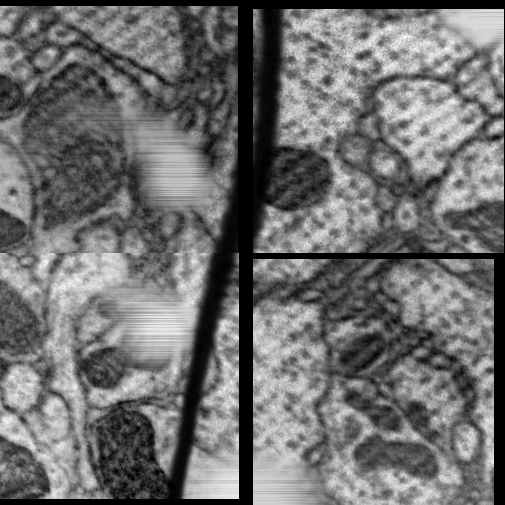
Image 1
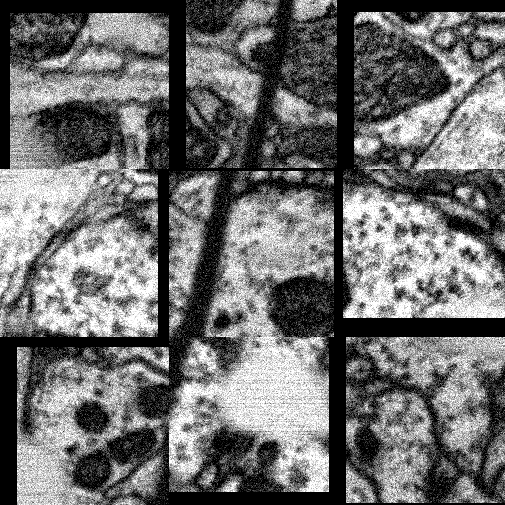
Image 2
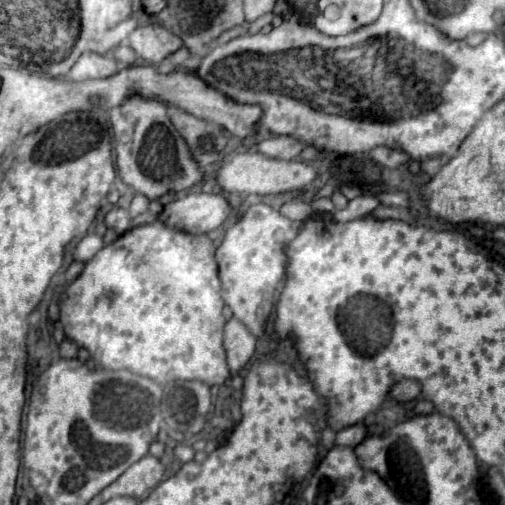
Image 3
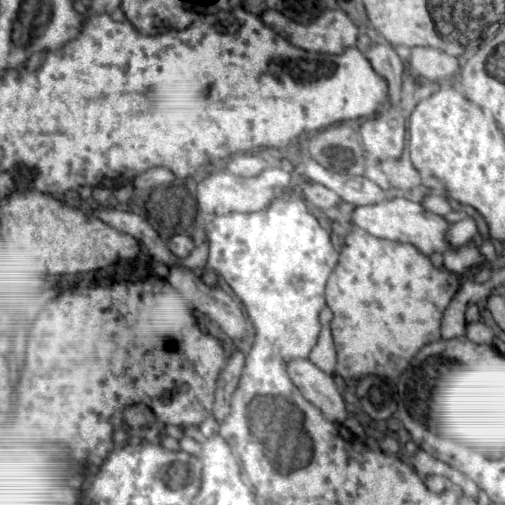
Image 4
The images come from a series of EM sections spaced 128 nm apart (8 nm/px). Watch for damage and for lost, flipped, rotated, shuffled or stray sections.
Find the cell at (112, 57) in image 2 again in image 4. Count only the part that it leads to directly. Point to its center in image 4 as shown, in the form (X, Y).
(432, 65)

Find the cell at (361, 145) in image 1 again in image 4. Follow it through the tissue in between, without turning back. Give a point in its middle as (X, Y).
(137, 416)

